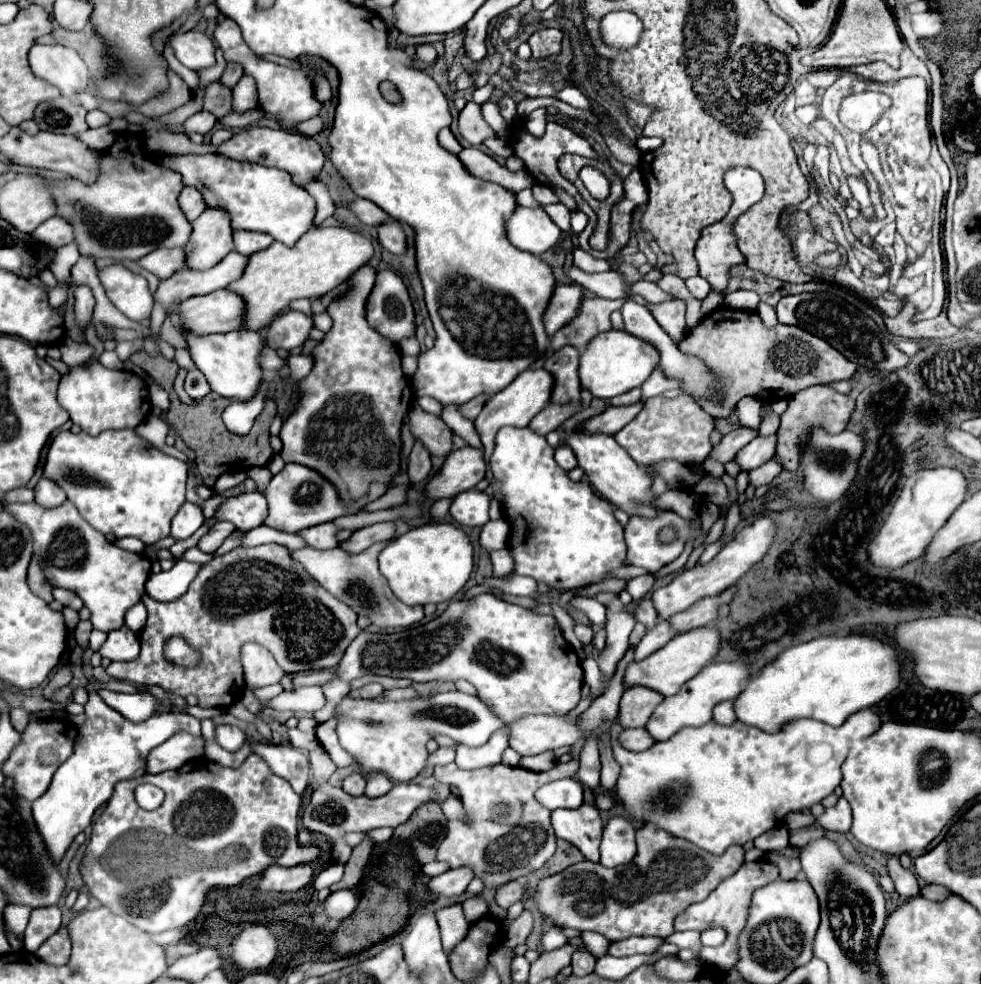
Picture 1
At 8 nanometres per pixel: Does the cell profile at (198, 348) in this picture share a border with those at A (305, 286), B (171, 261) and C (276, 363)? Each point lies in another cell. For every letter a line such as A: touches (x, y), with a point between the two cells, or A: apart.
A: touches (250, 330)
B: apart
C: touches (260, 362)

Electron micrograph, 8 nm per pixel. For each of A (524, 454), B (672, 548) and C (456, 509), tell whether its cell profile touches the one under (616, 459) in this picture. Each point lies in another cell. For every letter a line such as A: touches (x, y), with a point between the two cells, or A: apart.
A: touches (599, 493)
B: touches (645, 516)
C: apart

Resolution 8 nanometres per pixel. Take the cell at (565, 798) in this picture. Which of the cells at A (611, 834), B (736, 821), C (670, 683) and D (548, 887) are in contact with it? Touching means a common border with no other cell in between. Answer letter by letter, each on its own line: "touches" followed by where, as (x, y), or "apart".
A: apart
B: apart
C: apart
D: apart

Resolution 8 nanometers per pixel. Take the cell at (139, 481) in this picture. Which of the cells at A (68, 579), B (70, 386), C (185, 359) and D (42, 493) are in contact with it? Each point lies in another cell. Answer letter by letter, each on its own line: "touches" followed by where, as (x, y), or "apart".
A: touches (83, 518)
B: touches (105, 430)
C: apart
D: touches (58, 485)

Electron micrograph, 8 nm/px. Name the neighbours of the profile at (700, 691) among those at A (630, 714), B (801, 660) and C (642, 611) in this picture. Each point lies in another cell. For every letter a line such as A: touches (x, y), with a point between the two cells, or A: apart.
A: touches (653, 711)
B: touches (742, 688)
C: apart

